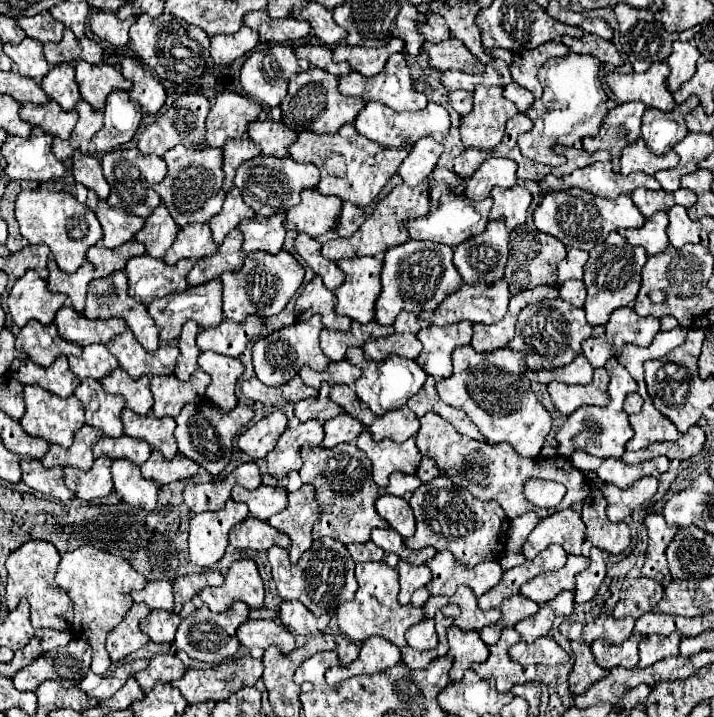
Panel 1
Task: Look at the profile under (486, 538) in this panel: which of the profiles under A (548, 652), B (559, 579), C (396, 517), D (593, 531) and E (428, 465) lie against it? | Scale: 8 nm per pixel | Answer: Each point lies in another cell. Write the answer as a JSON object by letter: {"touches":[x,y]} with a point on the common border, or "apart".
{"A":"apart","B":"apart","C":{"touches":[415,520]},"D":"apart","E":{"touches":[431,478]}}

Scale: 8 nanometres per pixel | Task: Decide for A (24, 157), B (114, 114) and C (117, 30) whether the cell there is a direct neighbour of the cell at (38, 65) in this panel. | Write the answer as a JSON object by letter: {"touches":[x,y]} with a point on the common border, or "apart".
{"A":"apart","B":"apart","C":"apart"}

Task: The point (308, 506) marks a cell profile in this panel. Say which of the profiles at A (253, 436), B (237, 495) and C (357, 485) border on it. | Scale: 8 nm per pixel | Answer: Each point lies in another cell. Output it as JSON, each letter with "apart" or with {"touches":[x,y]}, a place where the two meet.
{"A":"apart","B":{"touches":[282,509]},"C":{"touches":[319,505]}}

